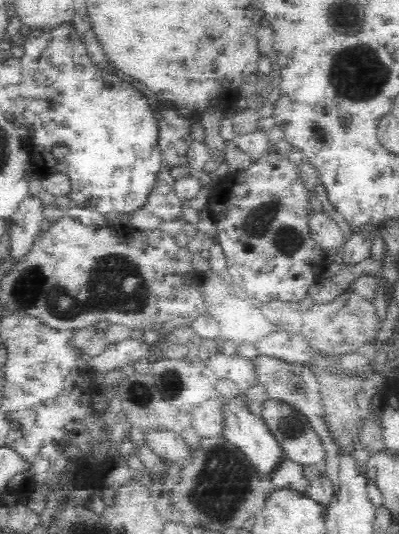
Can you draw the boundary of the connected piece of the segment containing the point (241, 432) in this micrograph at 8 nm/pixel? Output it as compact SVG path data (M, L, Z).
M242 398L227 402L225 411L224 437L245 453L249 462L255 467L257 474L261 475L261 481L273 482L273 473L280 467L284 458L284 450L275 436L269 432L269 427L259 413L246 405Z

